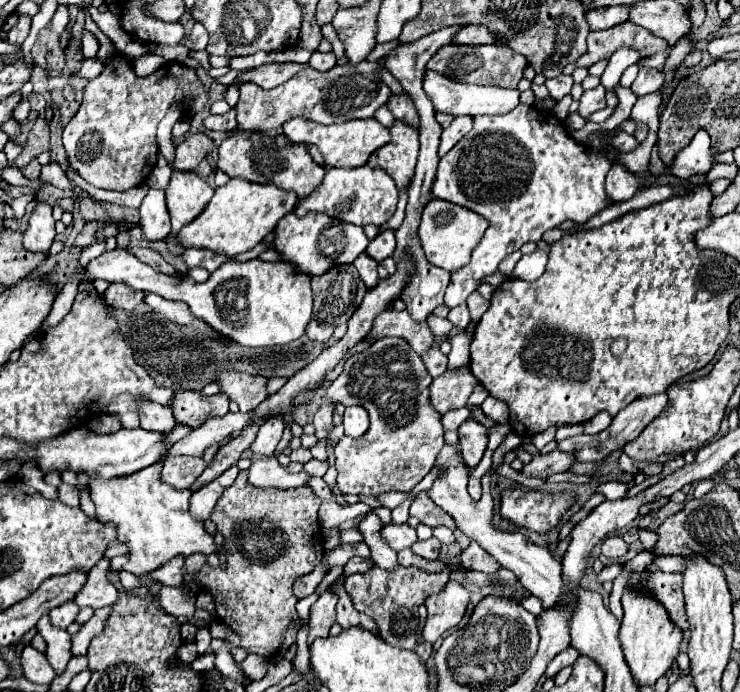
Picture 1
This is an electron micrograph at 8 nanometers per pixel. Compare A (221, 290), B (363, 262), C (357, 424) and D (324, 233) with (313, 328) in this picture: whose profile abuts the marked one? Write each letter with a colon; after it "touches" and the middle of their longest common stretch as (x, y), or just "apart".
A: touches (312, 305)
B: touches (359, 276)
C: apart
D: touches (330, 267)

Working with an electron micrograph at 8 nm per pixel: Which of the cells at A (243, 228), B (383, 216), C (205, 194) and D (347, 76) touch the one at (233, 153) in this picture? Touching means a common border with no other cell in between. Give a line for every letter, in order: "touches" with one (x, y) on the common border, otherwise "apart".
A: touches (267, 184)
B: touches (317, 186)
C: apart
D: touches (256, 131)

